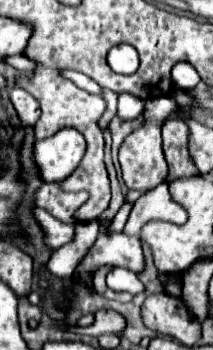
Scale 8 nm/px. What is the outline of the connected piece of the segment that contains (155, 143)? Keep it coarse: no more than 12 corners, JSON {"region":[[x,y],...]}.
{"region":[[170,96],[145,102],[144,122],[119,148],[126,186],[152,190],[168,176],[162,154]]}

